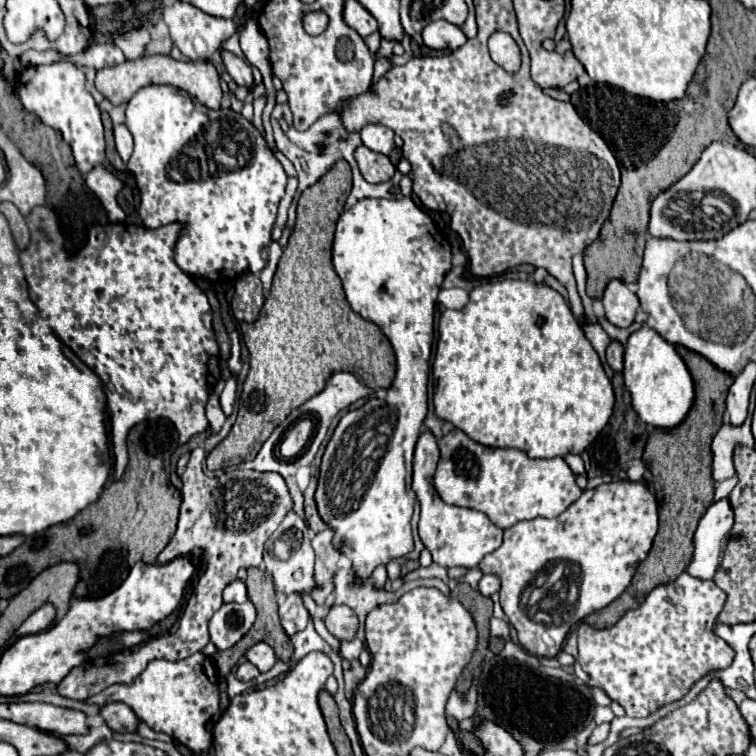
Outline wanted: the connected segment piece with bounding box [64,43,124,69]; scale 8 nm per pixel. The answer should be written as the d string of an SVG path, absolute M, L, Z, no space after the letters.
M104 43L104 45L90 45L84 53L80 53L80 57L64 57L66 61L72 61L76 65L86 65L92 69L102 69L104 65L118 65L124 61L122 51L112 45L112 43Z

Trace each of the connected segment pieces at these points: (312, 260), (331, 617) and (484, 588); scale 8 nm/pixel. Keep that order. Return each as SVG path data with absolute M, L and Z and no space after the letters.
M340 159L298 199L296 225L276 267L264 307L252 325L240 323L250 355L250 371L242 385L234 427L206 458L211 471L254 459L268 433L292 409L320 393L328 377L336 371L348 371L372 389L388 389L392 385L396 359L390 341L372 321L350 309L332 267L334 227L350 189L350 165Z
M332 605L328 615L324 617L326 629L338 639L354 639L358 629L356 613L346 605Z
M484 575L478 583L478 589L482 595L494 595L498 589L500 589L500 579L496 575Z

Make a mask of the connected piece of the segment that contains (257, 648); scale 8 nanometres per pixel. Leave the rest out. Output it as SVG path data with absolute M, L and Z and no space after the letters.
M256 643L246 651L246 659L264 673L276 663L276 653L268 643Z

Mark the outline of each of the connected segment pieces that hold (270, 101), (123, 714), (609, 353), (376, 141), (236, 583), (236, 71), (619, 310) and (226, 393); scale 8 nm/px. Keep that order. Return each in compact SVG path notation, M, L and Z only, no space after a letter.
M252 17L248 19L246 27L240 31L240 47L244 51L246 61L250 65L254 65L254 67L260 69L262 79L264 79L264 85L266 85L268 92L266 106L262 115L265 139L268 147L270 147L275 157L280 161L288 177L296 177L294 166L276 147L270 117L276 104L277 91L273 85L272 67L270 67L270 61L268 61L268 41L266 41L266 37L264 37L258 21L252 19Z
M106 703L104 707L100 707L100 717L112 731L118 733L134 733L136 725L140 723L136 713L124 703Z
M612 341L606 349L606 361L614 371L622 371L622 355L624 355L624 345L620 341Z
M376 123L364 125L360 135L362 135L362 143L376 153L390 155L390 151L394 149L394 131L384 125L376 125Z
M234 579L226 589L224 589L224 603L228 601L236 601L236 603L244 603L248 599L246 595L246 585L240 579Z
M220 49L220 55L222 55L226 71L236 81L236 85L246 85L246 87L252 89L252 69L250 69L250 65L244 59L236 57L232 51Z
M612 279L602 297L606 319L616 327L630 327L636 315L638 297L620 279Z
M232 375L230 379L226 379L224 383L224 389L222 389L222 393L220 393L220 405L222 405L222 409L224 409L224 413L226 415L230 415L232 413L232 409L234 409L234 404L236 399L236 377Z

